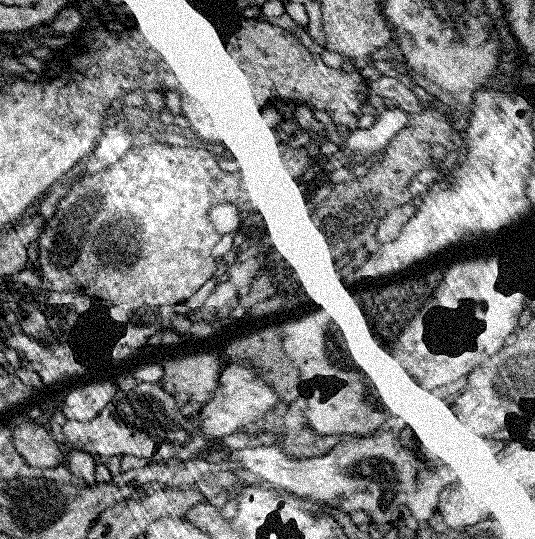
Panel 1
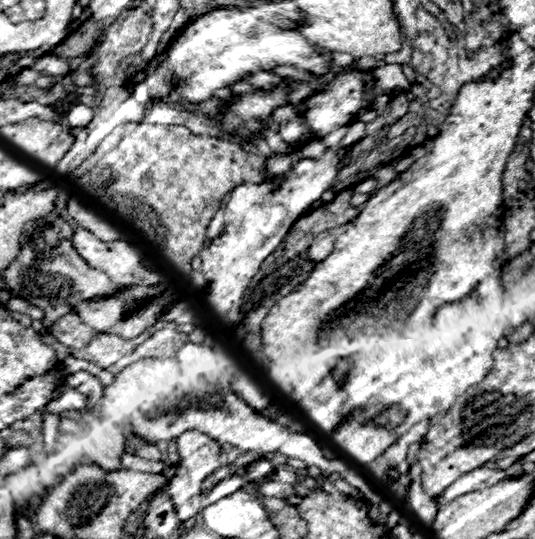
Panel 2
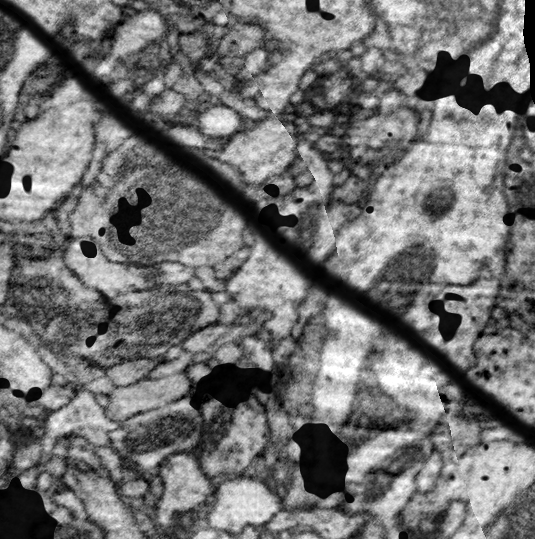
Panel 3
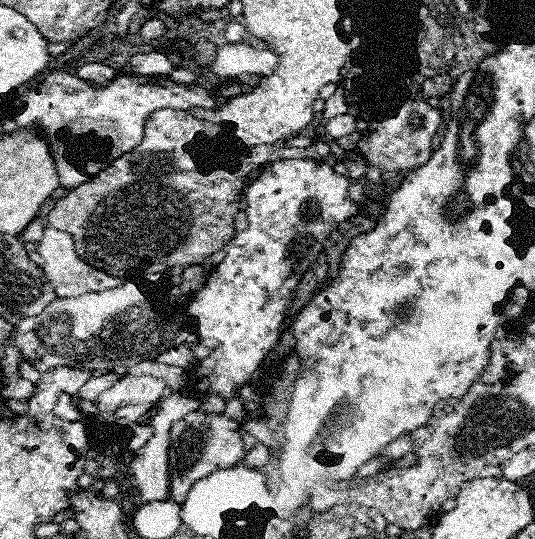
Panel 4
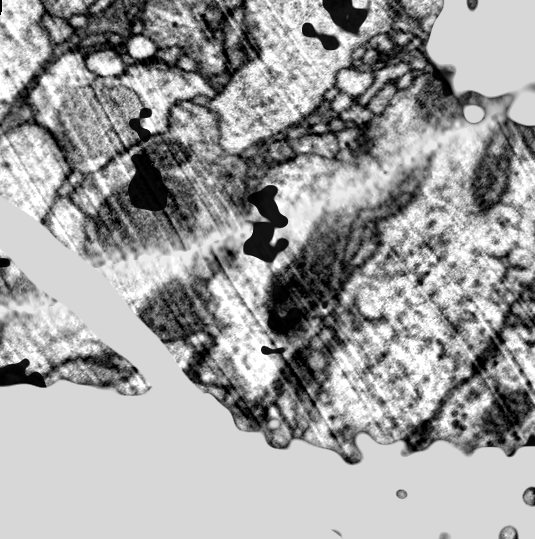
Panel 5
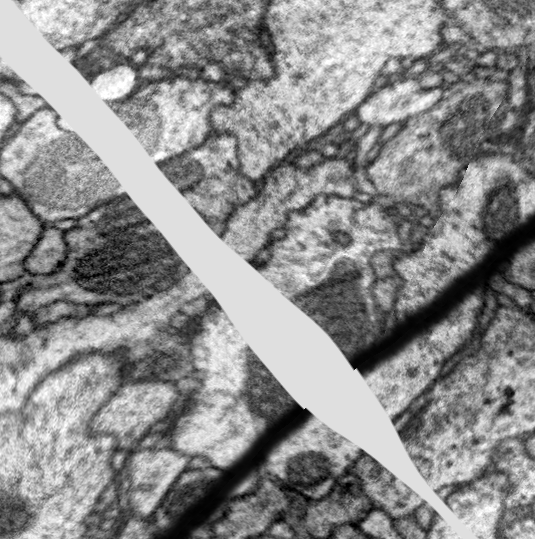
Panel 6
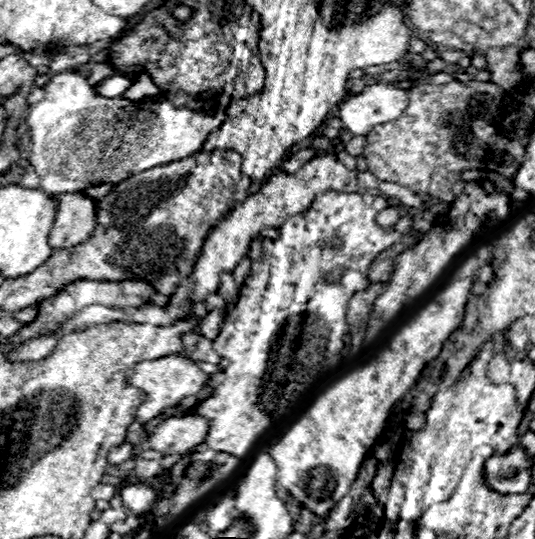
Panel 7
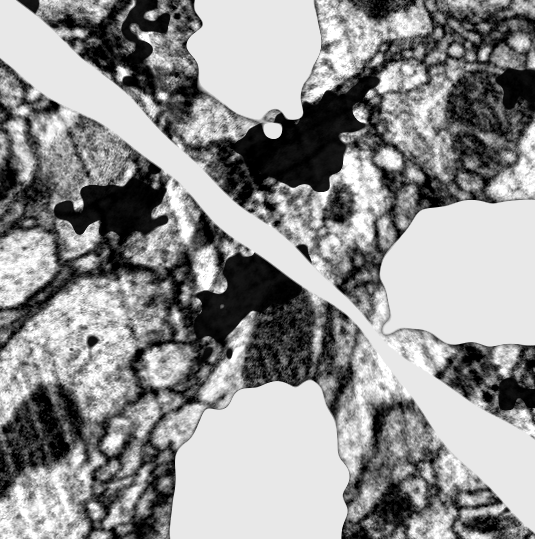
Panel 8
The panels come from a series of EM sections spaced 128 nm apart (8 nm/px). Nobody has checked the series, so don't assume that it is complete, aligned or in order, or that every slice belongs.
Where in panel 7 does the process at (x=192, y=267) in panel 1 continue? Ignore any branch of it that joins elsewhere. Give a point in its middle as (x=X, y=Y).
(x=152, y=223)

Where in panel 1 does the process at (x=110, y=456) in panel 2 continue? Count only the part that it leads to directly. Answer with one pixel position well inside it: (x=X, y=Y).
(x=31, y=440)

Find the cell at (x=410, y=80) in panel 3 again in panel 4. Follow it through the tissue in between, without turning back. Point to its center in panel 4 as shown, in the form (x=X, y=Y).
(x=442, y=84)

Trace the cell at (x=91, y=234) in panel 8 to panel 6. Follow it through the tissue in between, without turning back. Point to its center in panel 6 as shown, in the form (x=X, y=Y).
(x=51, y=250)

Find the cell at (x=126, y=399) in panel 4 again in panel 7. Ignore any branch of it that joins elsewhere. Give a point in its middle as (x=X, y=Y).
(x=173, y=378)

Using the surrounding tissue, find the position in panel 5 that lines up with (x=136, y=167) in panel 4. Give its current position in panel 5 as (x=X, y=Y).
(x=145, y=149)

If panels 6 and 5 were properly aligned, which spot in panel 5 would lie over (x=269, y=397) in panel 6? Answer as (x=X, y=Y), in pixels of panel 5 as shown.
(x=282, y=339)

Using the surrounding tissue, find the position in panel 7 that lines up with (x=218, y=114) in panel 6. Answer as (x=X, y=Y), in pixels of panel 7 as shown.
(x=220, y=125)

